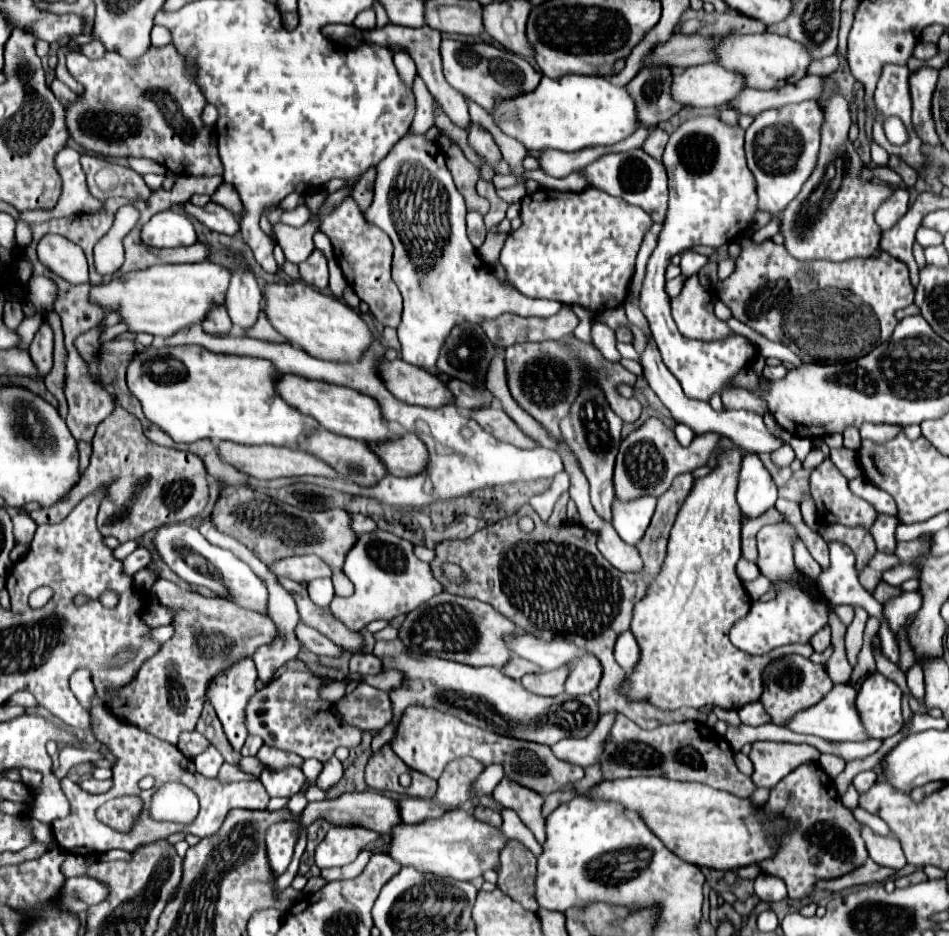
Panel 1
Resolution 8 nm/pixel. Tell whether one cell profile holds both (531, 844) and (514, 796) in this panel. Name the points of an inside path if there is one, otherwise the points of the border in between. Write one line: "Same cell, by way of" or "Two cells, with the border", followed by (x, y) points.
Two cells, with the border (505, 809), (512, 809), (513, 813), (518, 815), (520, 820), (532, 831), (538, 844), (543, 845)

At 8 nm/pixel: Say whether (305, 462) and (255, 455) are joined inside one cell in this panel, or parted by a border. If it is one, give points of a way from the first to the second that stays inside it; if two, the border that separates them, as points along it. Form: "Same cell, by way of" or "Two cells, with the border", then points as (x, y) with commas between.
Same cell, by way of (280, 461)

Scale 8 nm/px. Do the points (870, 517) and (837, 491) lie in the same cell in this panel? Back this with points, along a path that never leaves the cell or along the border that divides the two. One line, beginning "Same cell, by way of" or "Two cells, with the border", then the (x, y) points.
Same cell, by way of (863, 509)

